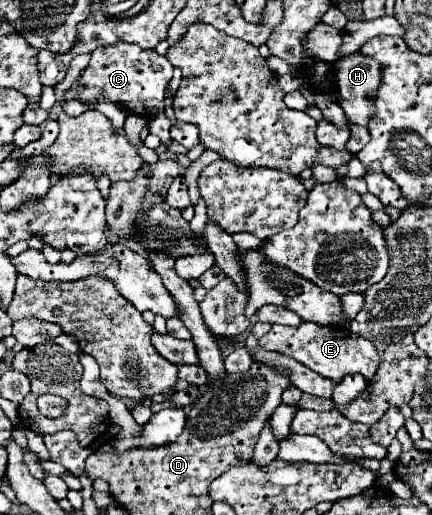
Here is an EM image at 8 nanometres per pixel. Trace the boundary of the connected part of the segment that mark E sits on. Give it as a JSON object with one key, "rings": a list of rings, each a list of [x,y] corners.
{"rings":[[[301,323],[299,327],[289,325],[273,325],[271,331],[259,339],[259,345],[267,351],[277,351],[297,359],[299,363],[307,365],[315,373],[333,379],[339,383],[347,373],[361,373],[365,379],[373,377],[379,365],[379,357],[371,341],[351,335],[347,329],[333,329],[315,323]]]}

